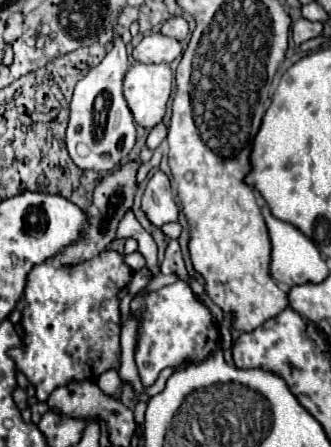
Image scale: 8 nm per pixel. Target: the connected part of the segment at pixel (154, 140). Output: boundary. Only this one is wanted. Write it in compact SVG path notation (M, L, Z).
M158 123L158 125L150 131L150 135L148 135L148 139L146 139L146 145L148 145L150 149L156 149L156 147L166 139L166 133L168 133L166 123Z

